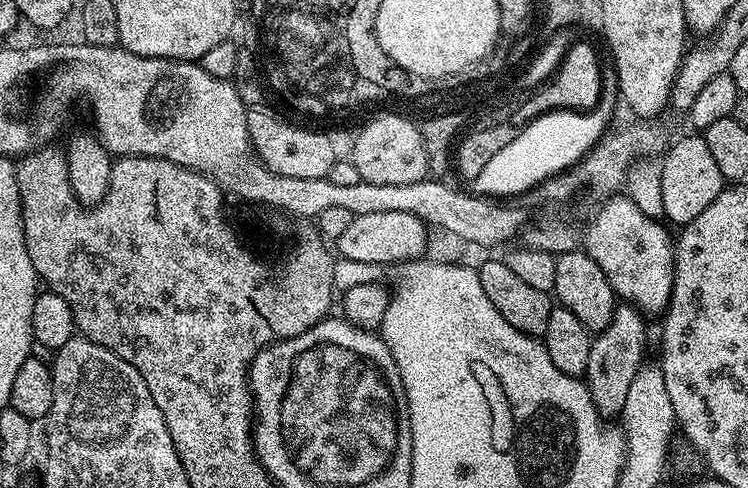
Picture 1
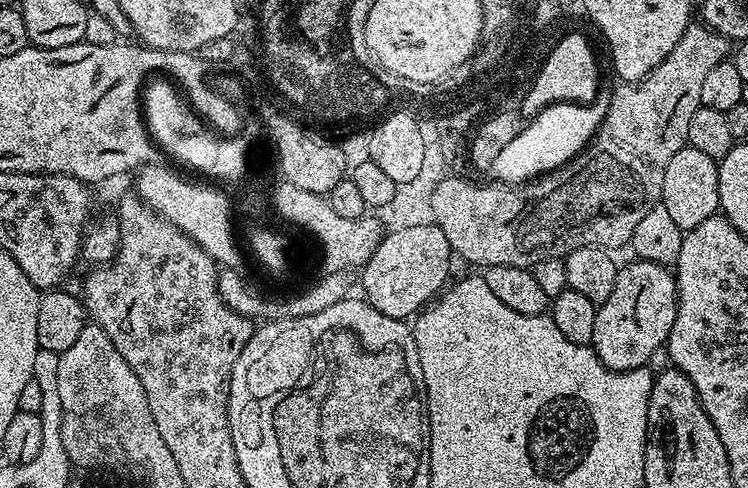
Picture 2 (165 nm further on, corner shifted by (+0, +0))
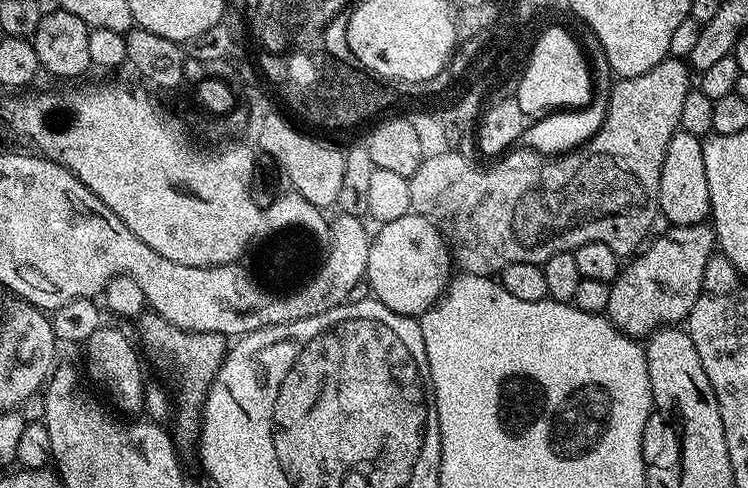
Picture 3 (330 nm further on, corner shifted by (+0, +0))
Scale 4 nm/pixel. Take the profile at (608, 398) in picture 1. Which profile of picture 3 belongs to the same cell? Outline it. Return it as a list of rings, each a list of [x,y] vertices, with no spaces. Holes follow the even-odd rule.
[[[707,223],[672,226],[653,240],[652,245],[649,243],[635,259],[628,262],[633,264],[625,263],[621,267],[620,275],[611,283],[610,302],[606,315],[618,331],[633,338],[647,338],[658,328],[676,326],[687,321],[690,310],[702,290],[706,262],[714,255],[714,249],[717,247],[716,233]]]

